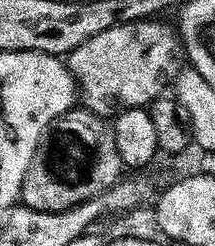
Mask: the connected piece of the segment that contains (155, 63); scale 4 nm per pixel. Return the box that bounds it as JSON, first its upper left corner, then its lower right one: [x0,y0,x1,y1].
[63,21,179,117]

